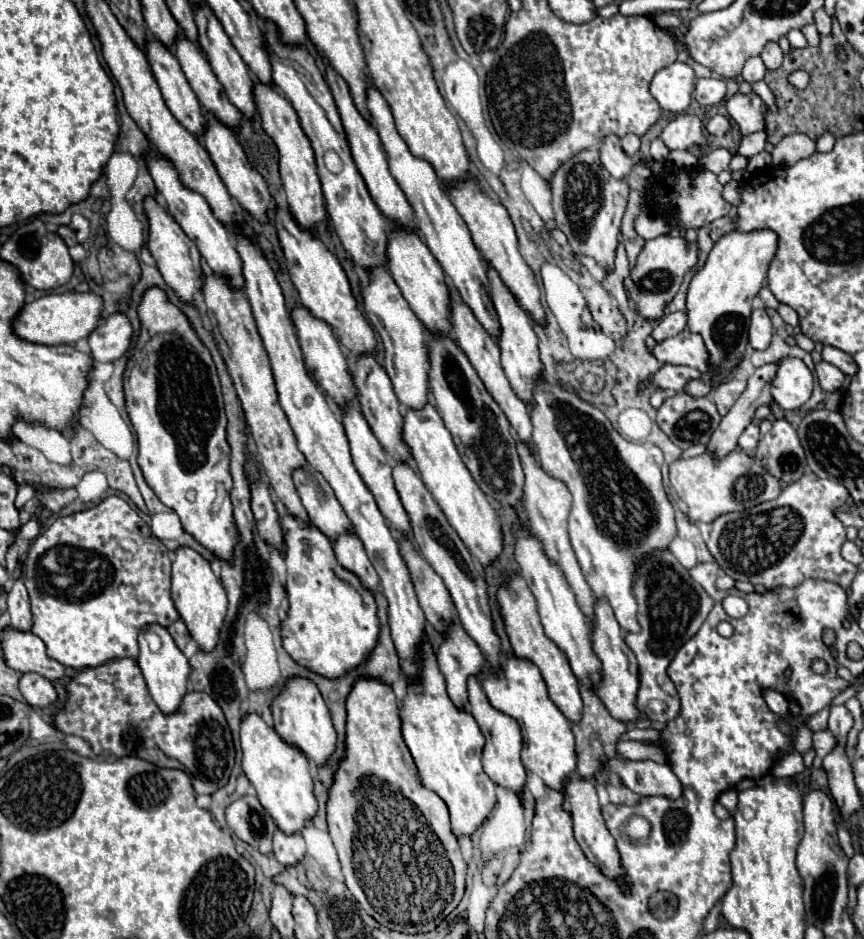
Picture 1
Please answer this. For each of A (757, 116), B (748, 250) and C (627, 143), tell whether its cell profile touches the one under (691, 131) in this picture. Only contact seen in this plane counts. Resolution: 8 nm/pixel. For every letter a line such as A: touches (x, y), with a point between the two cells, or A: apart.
A: apart
B: apart
C: apart

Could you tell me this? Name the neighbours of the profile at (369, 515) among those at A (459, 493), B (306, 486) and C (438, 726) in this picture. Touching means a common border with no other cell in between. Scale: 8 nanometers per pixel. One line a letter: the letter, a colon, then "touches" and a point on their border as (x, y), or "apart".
A: apart
B: touches (333, 492)
C: touches (417, 659)

